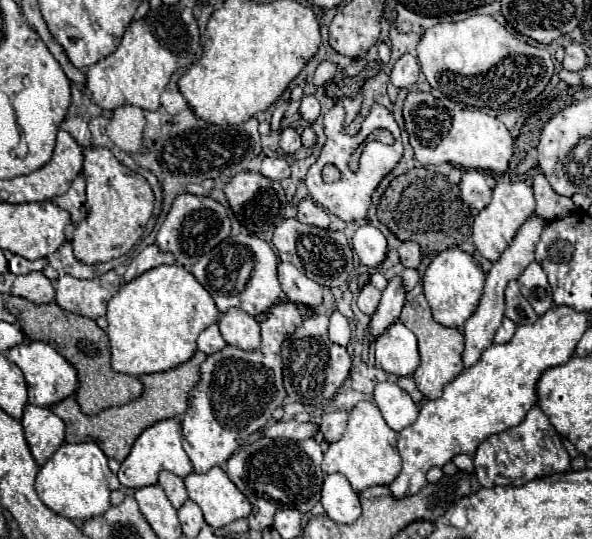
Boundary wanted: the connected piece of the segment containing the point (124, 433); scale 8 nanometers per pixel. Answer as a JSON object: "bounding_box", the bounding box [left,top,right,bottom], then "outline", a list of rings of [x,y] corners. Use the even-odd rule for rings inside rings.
{"bounding_box":[50,352,206,462],"outline":[[[196,352],[188,362],[166,370],[166,372],[158,372],[158,374],[144,374],[140,376],[140,382],[144,384],[144,392],[140,398],[124,404],[124,406],[114,406],[114,408],[106,408],[100,414],[94,416],[86,416],[80,412],[78,402],[74,396],[64,398],[62,402],[50,406],[50,410],[62,418],[62,422],[66,424],[66,442],[74,444],[74,442],[100,442],[102,452],[108,458],[114,458],[118,462],[122,462],[128,454],[130,448],[134,444],[134,440],[140,436],[140,432],[144,428],[148,428],[150,424],[164,420],[164,418],[176,418],[180,414],[186,412],[186,404],[188,404],[188,392],[190,388],[194,388],[194,384],[198,382],[198,364],[204,360],[206,356],[202,352]]]}

